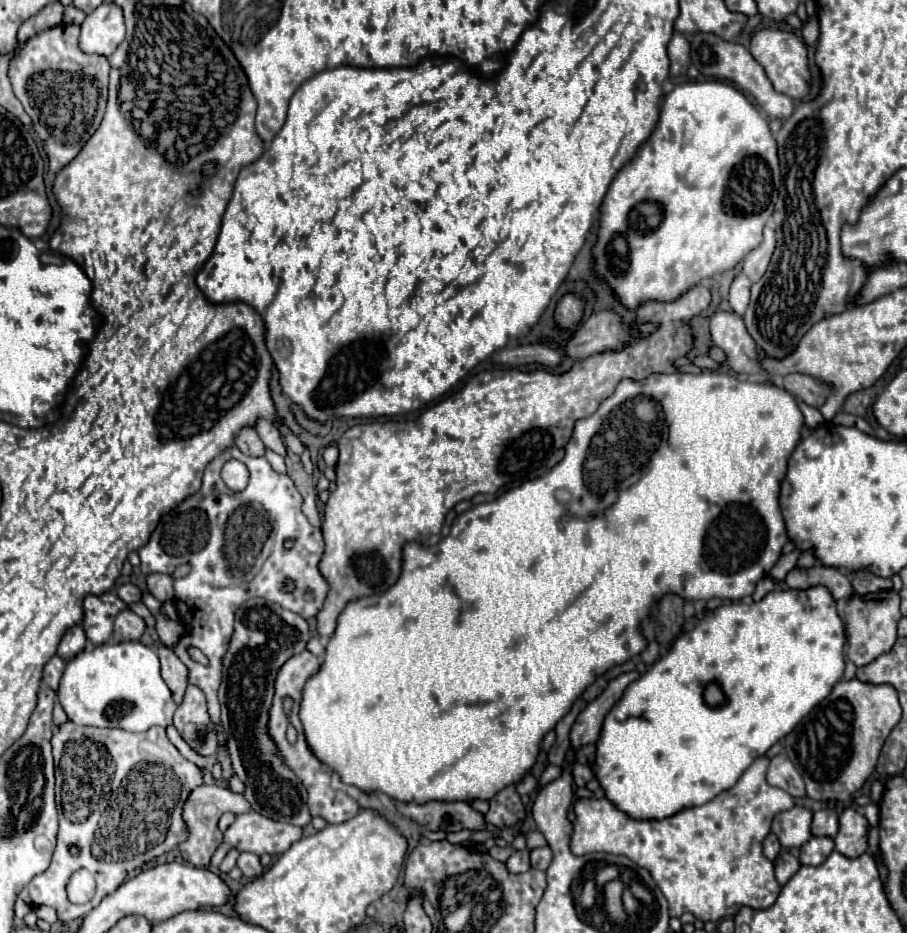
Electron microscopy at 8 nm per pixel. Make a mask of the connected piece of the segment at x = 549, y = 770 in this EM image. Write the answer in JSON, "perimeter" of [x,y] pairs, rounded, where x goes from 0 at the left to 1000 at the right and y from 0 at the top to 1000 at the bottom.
{"perimeter":[[[604,819],[603,821],[606,822],[603,822],[600,825],[595,834],[594,837],[595,845],[600,844],[601,841],[603,841],[604,839],[606,839],[607,837],[610,837],[611,835],[615,834],[619,831],[619,822],[615,822],[614,820],[607,820],[607,819]]]}

